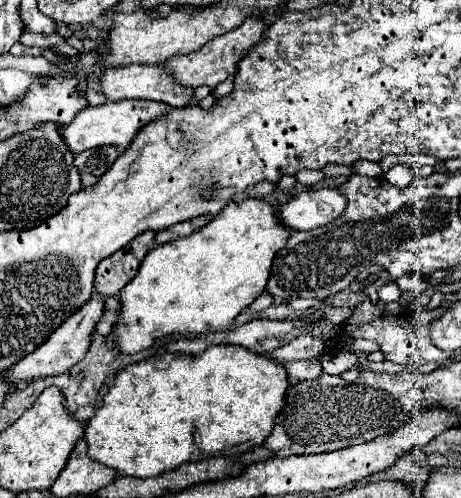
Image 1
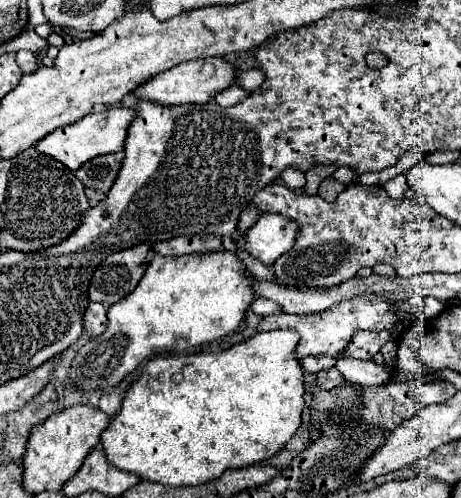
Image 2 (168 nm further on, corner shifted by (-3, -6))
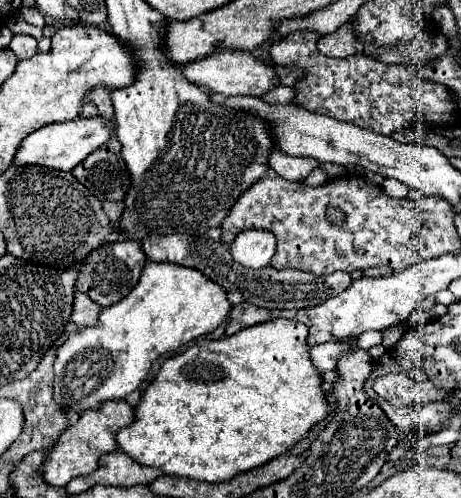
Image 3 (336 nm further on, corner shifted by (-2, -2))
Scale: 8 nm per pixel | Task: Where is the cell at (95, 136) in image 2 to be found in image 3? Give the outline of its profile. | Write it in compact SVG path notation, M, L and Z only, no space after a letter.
M91 116L91 118L75 118L69 122L55 122L47 124L33 134L29 134L17 154L15 154L15 164L39 164L47 168L57 168L57 170L73 170L79 162L83 162L91 152L95 152L99 146L105 146L111 138L113 132L113 122L103 118L103 116Z

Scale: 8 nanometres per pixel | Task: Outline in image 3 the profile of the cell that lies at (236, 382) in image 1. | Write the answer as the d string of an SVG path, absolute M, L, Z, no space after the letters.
M278 318L243 328L223 340L199 340L185 352L167 358L155 380L141 394L133 410L133 422L117 432L119 450L143 466L153 466L163 474L199 482L227 482L239 472L263 466L271 458L287 452L329 412L321 390L321 378L309 360L309 346L305 340L305 324Z

